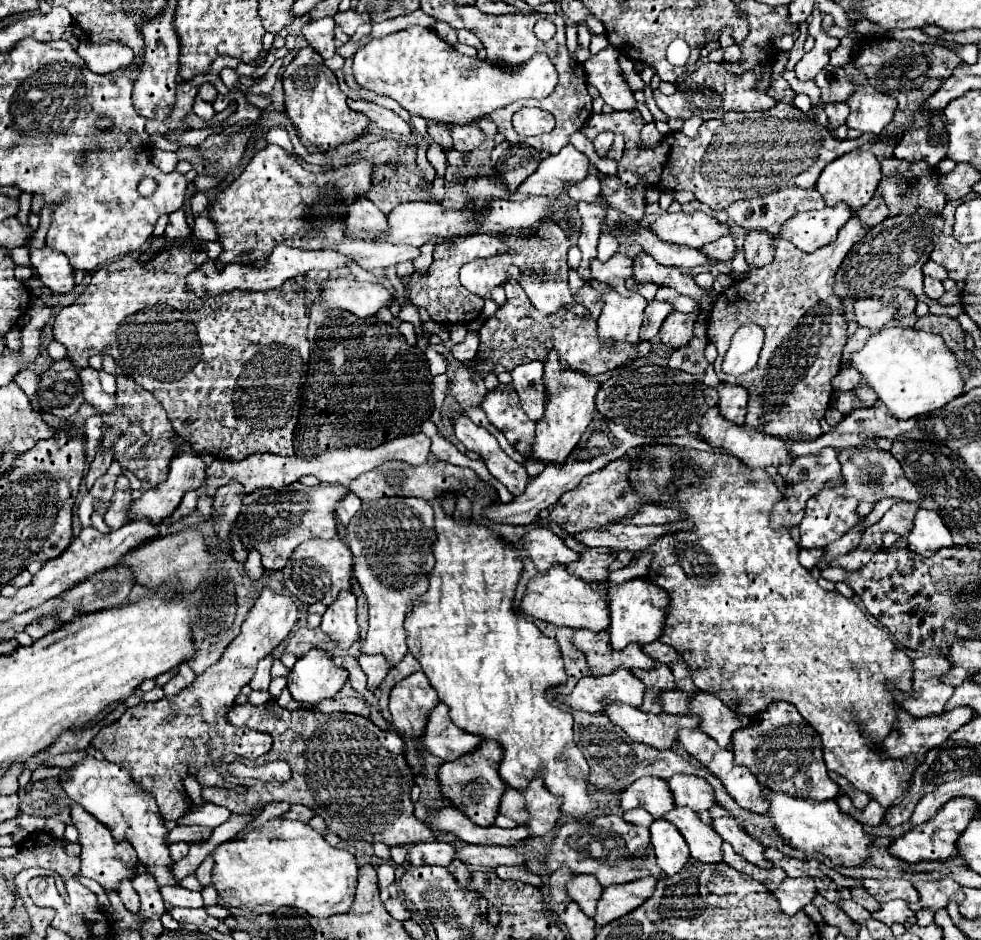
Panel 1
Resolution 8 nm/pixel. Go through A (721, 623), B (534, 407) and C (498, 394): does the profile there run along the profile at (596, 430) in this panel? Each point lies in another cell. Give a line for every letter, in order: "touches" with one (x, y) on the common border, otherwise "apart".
A: touches (688, 448)
B: apart
C: apart

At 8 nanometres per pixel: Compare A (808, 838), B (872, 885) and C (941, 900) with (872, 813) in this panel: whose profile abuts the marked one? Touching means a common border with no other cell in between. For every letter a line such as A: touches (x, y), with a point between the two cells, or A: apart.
A: touches (847, 815)
B: apart
C: apart

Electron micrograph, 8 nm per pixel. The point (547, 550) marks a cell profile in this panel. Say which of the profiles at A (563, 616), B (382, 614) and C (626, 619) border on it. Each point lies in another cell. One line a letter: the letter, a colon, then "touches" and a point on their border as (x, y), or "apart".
A: touches (552, 566)
B: apart
C: apart

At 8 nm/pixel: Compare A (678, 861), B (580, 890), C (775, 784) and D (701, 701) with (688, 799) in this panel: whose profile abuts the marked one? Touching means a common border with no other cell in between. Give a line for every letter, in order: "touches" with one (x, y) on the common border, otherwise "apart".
A: apart
B: apart
C: apart
D: apart

